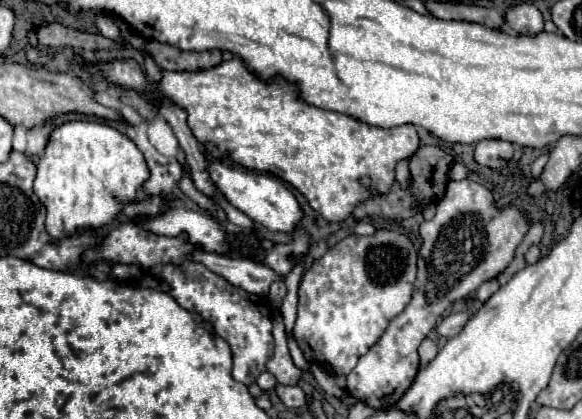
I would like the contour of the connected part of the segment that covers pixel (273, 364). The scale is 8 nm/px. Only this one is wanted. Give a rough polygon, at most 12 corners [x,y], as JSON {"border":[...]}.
{"border":[[273,318],[275,354],[267,370],[283,386],[293,386],[301,370],[293,364],[283,318]]}

